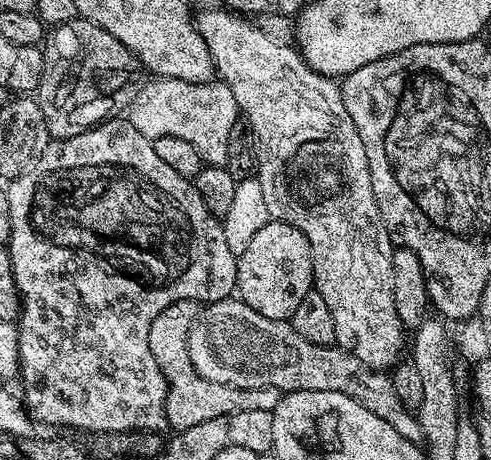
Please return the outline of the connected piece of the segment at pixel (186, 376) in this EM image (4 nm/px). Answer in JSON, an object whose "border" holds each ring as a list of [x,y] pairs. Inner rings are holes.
{"border":[[[176,301],[171,303],[159,315],[155,315],[155,323],[151,323],[151,355],[155,355],[155,363],[168,383],[165,400],[165,420],[168,428],[180,431],[187,427],[195,427],[199,423],[208,423],[210,419],[219,419],[219,415],[235,415],[239,411],[267,411],[272,413],[281,402],[283,394],[278,389],[240,389],[227,387],[223,383],[211,383],[195,371],[191,363],[189,350],[189,329],[197,320],[198,302]]]}

